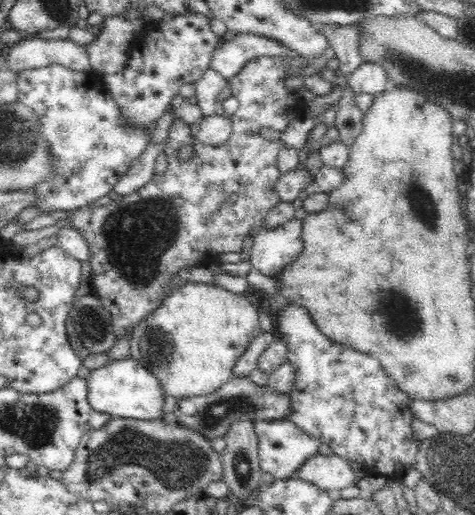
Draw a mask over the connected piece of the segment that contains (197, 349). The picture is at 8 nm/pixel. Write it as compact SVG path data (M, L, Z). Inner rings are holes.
M185 283L163 299L161 307L141 321L130 338L130 357L146 367L163 390L163 398L181 400L216 393L225 383L236 378L233 374L235 363L245 353L251 340L259 335L259 310L242 294L229 293L216 285Z

